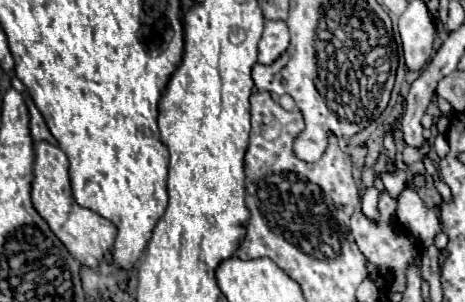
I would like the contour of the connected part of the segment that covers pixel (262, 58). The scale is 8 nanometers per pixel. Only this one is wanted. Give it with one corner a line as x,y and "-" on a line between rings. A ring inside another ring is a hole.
266,20
264,32
258,42
258,62
272,64
290,44
288,26
284,20

